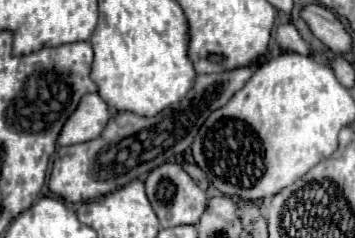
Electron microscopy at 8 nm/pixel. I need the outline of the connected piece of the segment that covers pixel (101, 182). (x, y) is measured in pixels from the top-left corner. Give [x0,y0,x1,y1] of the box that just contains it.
[50,52,270,202]

